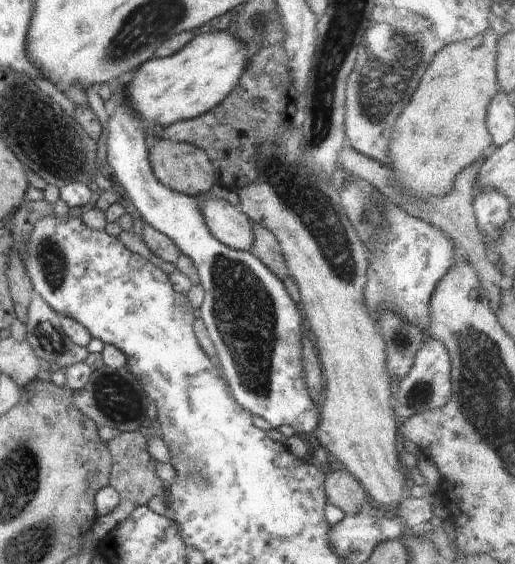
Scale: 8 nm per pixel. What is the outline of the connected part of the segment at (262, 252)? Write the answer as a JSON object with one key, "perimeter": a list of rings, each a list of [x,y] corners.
{"perimeter":[[[253,225],[255,240],[250,252],[253,253],[283,283],[290,276],[279,241],[266,228]]]}

